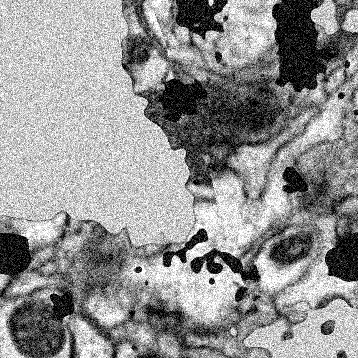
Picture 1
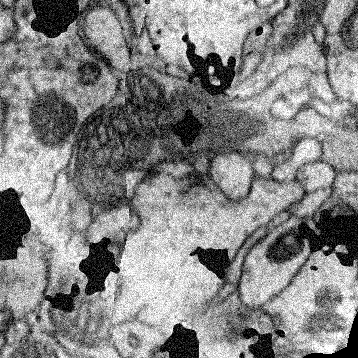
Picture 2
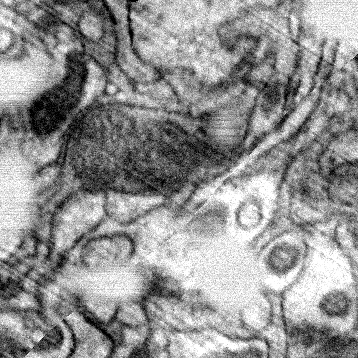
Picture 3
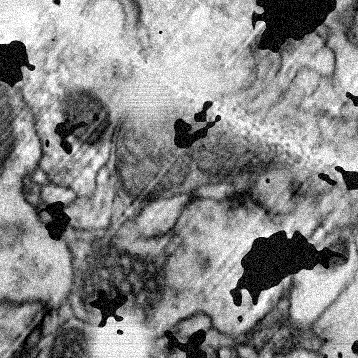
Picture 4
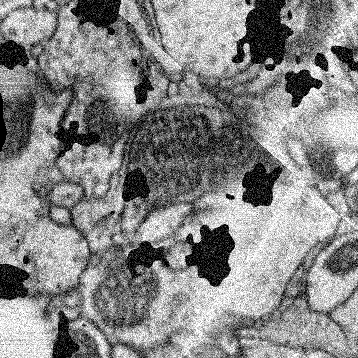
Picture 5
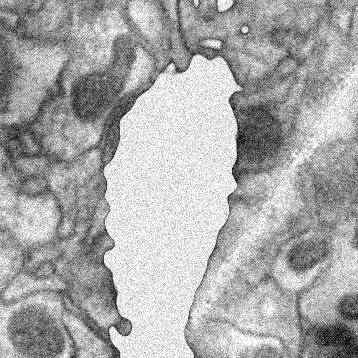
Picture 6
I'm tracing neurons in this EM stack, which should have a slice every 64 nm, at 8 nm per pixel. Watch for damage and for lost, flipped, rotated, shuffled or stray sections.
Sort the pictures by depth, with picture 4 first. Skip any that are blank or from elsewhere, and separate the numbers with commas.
4, 2, 5, 1, 6, 3

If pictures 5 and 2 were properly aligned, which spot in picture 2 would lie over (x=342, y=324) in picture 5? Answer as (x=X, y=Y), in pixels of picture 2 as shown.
(x=275, y=313)

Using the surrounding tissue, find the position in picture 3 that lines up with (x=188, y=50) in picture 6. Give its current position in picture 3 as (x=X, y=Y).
(x=141, y=61)

